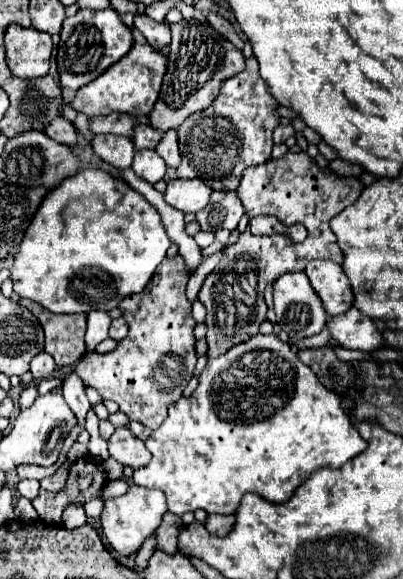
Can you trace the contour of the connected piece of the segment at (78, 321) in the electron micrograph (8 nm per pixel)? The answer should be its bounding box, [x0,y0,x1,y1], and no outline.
[21,300,87,366]

